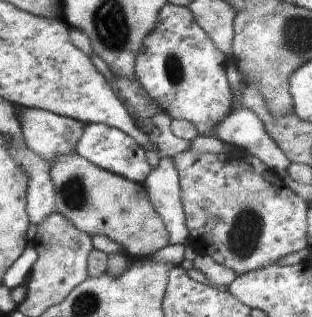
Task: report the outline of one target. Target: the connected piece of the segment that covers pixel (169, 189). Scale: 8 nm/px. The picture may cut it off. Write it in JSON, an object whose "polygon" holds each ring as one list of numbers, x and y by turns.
{"polygon":[[171,156,160,159,158,166,148,173,144,185,154,211,166,223,170,244,186,246,189,243,189,229,181,203,179,175]]}

